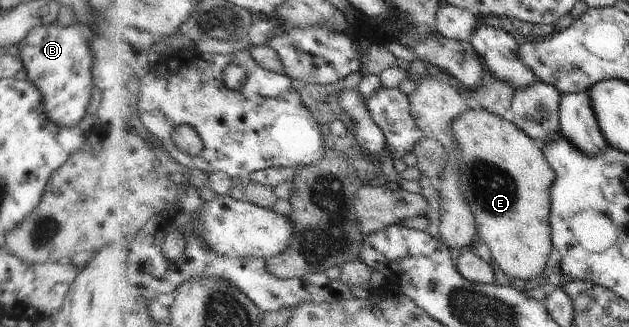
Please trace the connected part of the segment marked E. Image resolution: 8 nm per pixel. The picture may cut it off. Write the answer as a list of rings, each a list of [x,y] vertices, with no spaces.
[[[475,104],[470,111],[456,119],[451,132],[455,133],[460,146],[460,175],[464,195],[472,204],[477,223],[481,223],[479,237],[486,242],[495,262],[505,274],[525,280],[540,277],[546,271],[555,249],[552,239],[552,188],[557,182],[556,169],[545,156],[544,143],[529,136],[514,122]]]

